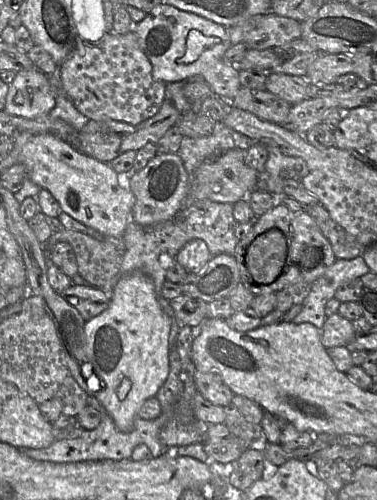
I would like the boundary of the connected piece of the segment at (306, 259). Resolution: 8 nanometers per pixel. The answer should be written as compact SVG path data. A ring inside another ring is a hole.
M276 203L267 213L257 217L251 231L238 241L234 255L242 276L242 282L254 295L263 293L277 293L286 286L296 283L307 283L312 285L326 269L336 260L330 242L322 234L315 220L305 211L291 210L282 203ZM270 230L280 231L286 238L288 257L281 276L273 283L263 285L257 283L251 276L247 267L247 254L253 240Z

